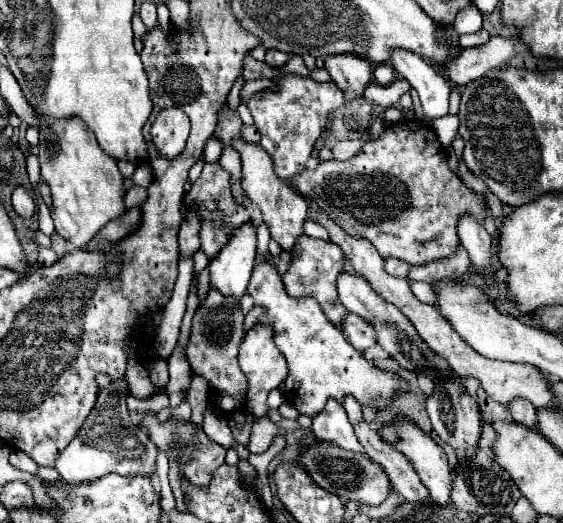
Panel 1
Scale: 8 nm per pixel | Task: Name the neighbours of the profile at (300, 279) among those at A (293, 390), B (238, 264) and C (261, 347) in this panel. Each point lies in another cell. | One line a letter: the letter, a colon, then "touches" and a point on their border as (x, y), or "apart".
A: touches (312, 298)
B: apart
C: apart

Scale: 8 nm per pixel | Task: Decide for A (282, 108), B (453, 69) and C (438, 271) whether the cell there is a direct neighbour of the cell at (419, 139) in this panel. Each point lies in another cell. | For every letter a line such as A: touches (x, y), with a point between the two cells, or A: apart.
A: touches (297, 174)
B: apart
C: touches (437, 258)

